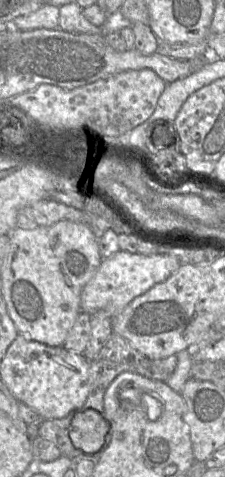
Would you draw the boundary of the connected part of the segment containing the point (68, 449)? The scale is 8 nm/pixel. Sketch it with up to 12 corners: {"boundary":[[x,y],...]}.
{"boundary":[[74,413],[43,419],[39,436],[51,440],[61,455],[97,460],[102,450],[86,453],[69,438]]}

